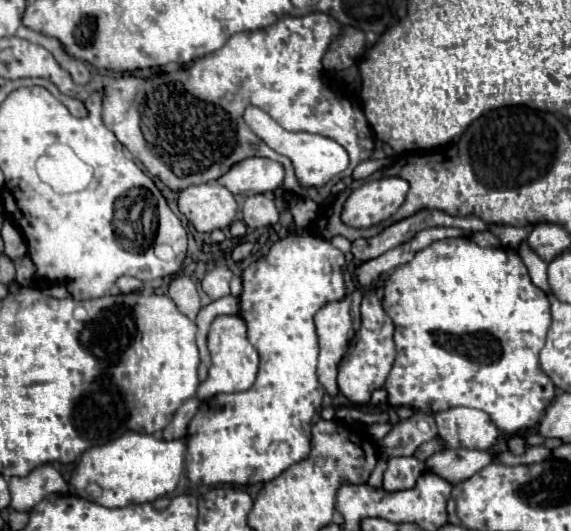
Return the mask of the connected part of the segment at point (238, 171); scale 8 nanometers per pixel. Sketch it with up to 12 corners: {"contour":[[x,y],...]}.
{"contour":[[246,158],[216,182],[234,196],[270,192],[284,168],[268,158]]}

